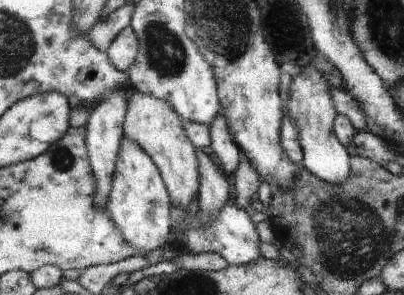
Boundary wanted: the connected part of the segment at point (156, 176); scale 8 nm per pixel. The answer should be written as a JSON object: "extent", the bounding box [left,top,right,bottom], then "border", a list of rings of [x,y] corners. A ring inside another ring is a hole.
{"extent":[108,137,171,253],"border":[[[126,137],[120,151],[114,187],[108,203],[111,219],[120,227],[126,243],[136,253],[152,253],[170,241],[171,195],[155,161],[138,143]]]}

